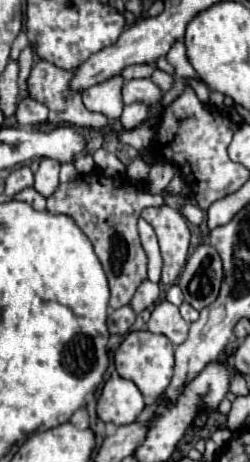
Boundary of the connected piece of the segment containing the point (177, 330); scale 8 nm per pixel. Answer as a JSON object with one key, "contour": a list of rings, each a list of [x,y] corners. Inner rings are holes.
{"contour":[[[160,302],[154,310],[152,316],[148,320],[148,330],[152,334],[164,334],[166,338],[172,340],[174,346],[182,344],[188,336],[188,328],[190,324],[180,316],[178,306],[170,304],[170,302]]]}

